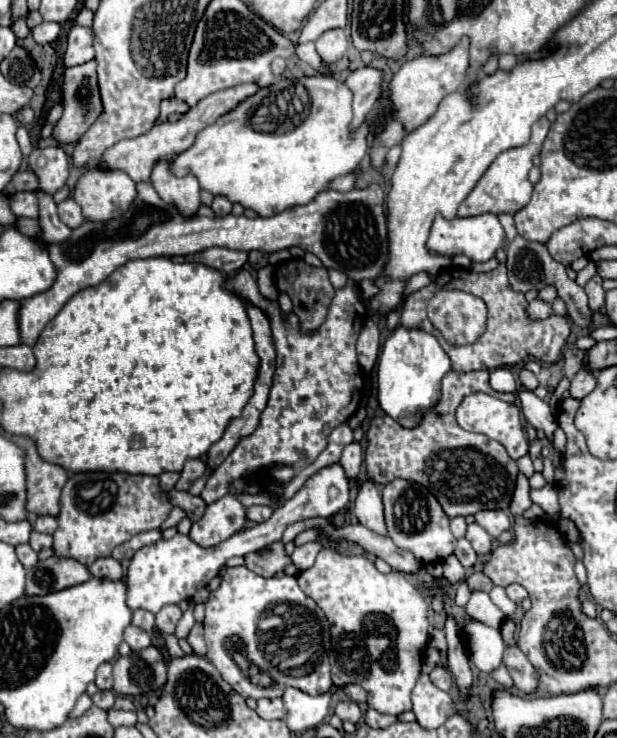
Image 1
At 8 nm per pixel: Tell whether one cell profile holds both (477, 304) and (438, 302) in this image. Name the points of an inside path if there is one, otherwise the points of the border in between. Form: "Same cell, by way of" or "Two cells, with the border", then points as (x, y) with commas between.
Same cell, by way of (449, 295), (438, 301)

